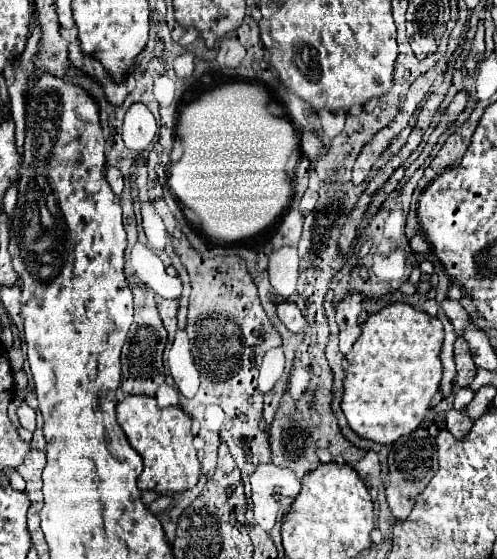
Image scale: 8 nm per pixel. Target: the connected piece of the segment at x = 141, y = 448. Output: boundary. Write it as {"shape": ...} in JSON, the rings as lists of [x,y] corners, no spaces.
{"shape":[[[128,395],[116,405],[116,415],[130,445],[144,459],[144,471],[138,477],[138,487],[142,491],[150,489],[158,493],[182,493],[198,483],[202,475],[202,465],[192,445],[192,421],[180,407],[160,409],[154,397]]]}

